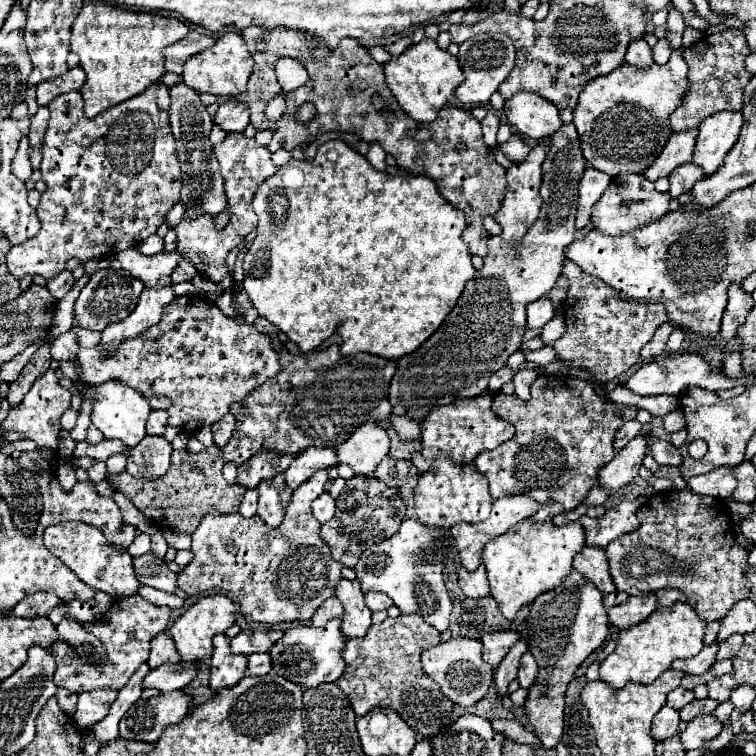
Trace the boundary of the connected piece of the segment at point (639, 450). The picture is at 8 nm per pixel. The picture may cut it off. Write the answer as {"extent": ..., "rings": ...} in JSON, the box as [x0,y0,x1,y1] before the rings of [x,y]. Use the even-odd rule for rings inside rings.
{"extent":[599,434,649,490],"rings":[[[639,434],[637,438],[633,438],[623,450],[615,454],[615,458],[605,468],[601,468],[599,486],[607,490],[619,490],[621,486],[629,484],[637,476],[643,458],[647,454],[647,448],[649,448],[647,434]]]}

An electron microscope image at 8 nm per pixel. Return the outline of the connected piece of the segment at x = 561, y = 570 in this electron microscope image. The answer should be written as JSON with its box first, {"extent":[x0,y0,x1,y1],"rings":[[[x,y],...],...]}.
{"extent":[483,518,585,620],"rings":[[[525,518],[511,526],[503,536],[497,536],[483,550],[483,564],[487,568],[491,596],[495,598],[499,612],[513,620],[517,610],[531,604],[539,594],[561,586],[571,572],[575,554],[585,546],[585,530],[579,522],[555,526],[553,522],[535,522]]]}

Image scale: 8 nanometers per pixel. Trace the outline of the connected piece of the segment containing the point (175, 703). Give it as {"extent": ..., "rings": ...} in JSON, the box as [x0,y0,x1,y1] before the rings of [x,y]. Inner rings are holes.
{"extent":[119,690,191,742],"rings":[[[183,690],[171,694],[157,694],[153,698],[139,698],[119,722],[121,738],[157,742],[163,730],[171,724],[181,722],[189,712],[191,696]]]}

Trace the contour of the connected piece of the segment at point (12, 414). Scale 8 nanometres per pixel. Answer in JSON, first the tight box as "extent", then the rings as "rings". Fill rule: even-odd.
{"extent":[1,370,71,452],"rings":[[[47,370],[41,378],[35,380],[31,390],[25,394],[23,402],[9,410],[9,416],[1,424],[1,430],[17,430],[25,434],[25,438],[37,442],[41,448],[51,448],[55,452],[59,442],[59,432],[61,432],[59,418],[69,408],[69,400],[71,400],[71,392],[59,384],[55,370]]]}

